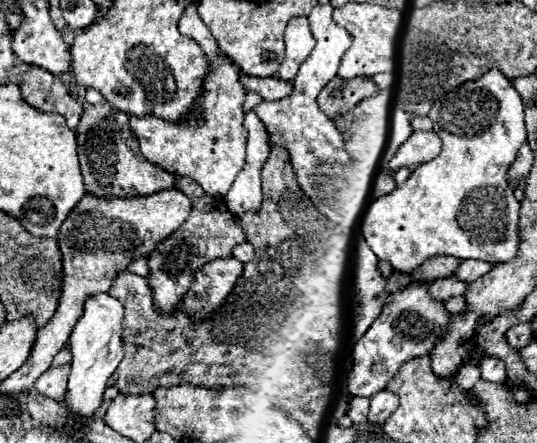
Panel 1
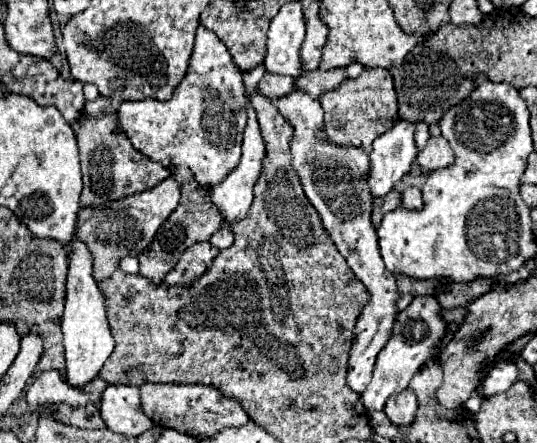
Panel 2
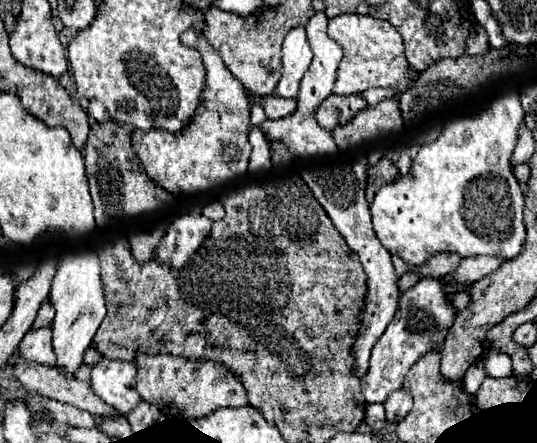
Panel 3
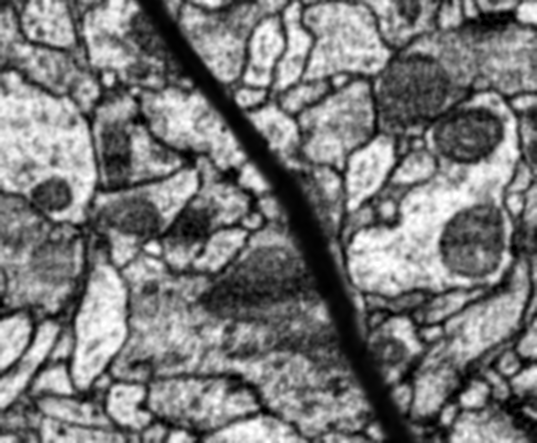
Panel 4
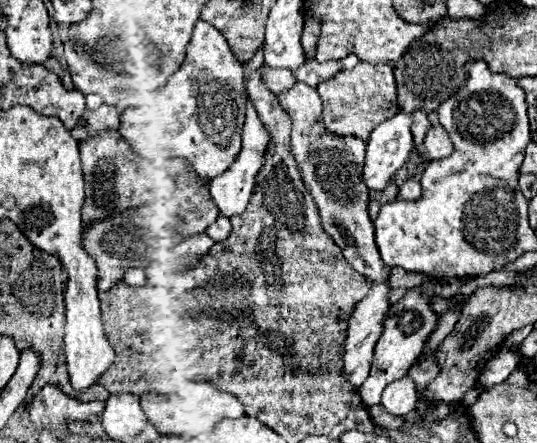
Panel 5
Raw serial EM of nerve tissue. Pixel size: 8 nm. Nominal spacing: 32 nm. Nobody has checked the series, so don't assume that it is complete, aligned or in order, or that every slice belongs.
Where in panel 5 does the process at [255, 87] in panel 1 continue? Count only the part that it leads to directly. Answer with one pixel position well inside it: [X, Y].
[279, 80]

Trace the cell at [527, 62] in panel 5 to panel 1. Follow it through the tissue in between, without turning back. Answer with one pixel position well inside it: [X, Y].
[432, 51]

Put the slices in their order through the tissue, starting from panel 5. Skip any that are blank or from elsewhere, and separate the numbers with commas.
5, 2, 4, 3, 1

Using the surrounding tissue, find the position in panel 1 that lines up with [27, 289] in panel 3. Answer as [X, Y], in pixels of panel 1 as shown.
[43, 337]

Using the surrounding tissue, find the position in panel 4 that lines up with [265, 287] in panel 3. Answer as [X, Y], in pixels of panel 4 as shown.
[304, 286]

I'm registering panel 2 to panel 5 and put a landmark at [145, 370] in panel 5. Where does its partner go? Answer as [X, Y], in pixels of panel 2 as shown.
[141, 361]

